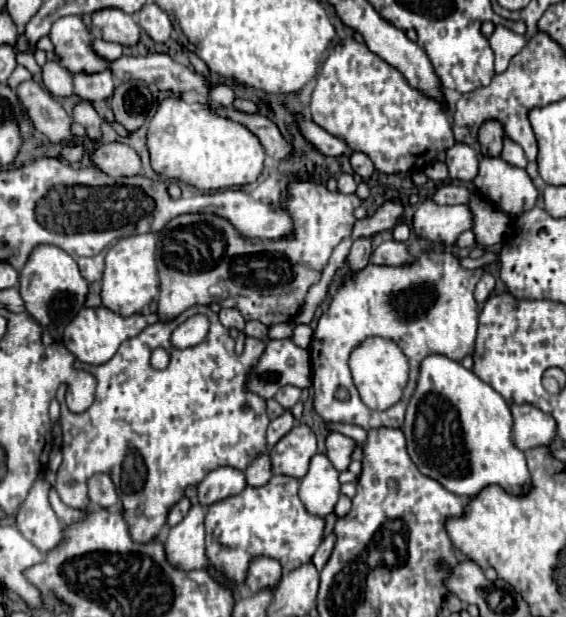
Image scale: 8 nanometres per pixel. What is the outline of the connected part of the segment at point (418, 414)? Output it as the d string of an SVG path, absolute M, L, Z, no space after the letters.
M438 354L422 360L402 432L408 442L408 454L424 476L438 480L446 490L464 498L476 496L486 484L498 484L510 494L528 492L526 458L512 444L510 428L510 406L472 370Z

